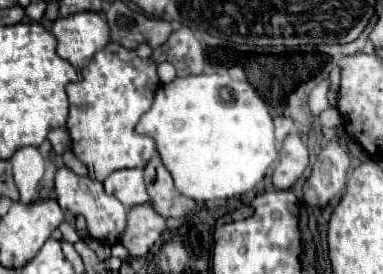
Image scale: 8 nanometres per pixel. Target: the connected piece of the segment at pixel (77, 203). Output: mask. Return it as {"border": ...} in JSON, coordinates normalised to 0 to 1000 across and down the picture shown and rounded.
{"border":[[[159,606],[144,635],[144,730],[154,737],[159,759],[191,774],[191,781],[217,781],[227,803],[227,847],[243,876],[258,876],[269,891],[305,891],[311,854],[326,832],[326,752],[300,723],[274,708],[264,664],[243,664],[232,642],[201,642],[185,628],[175,606]]]}

